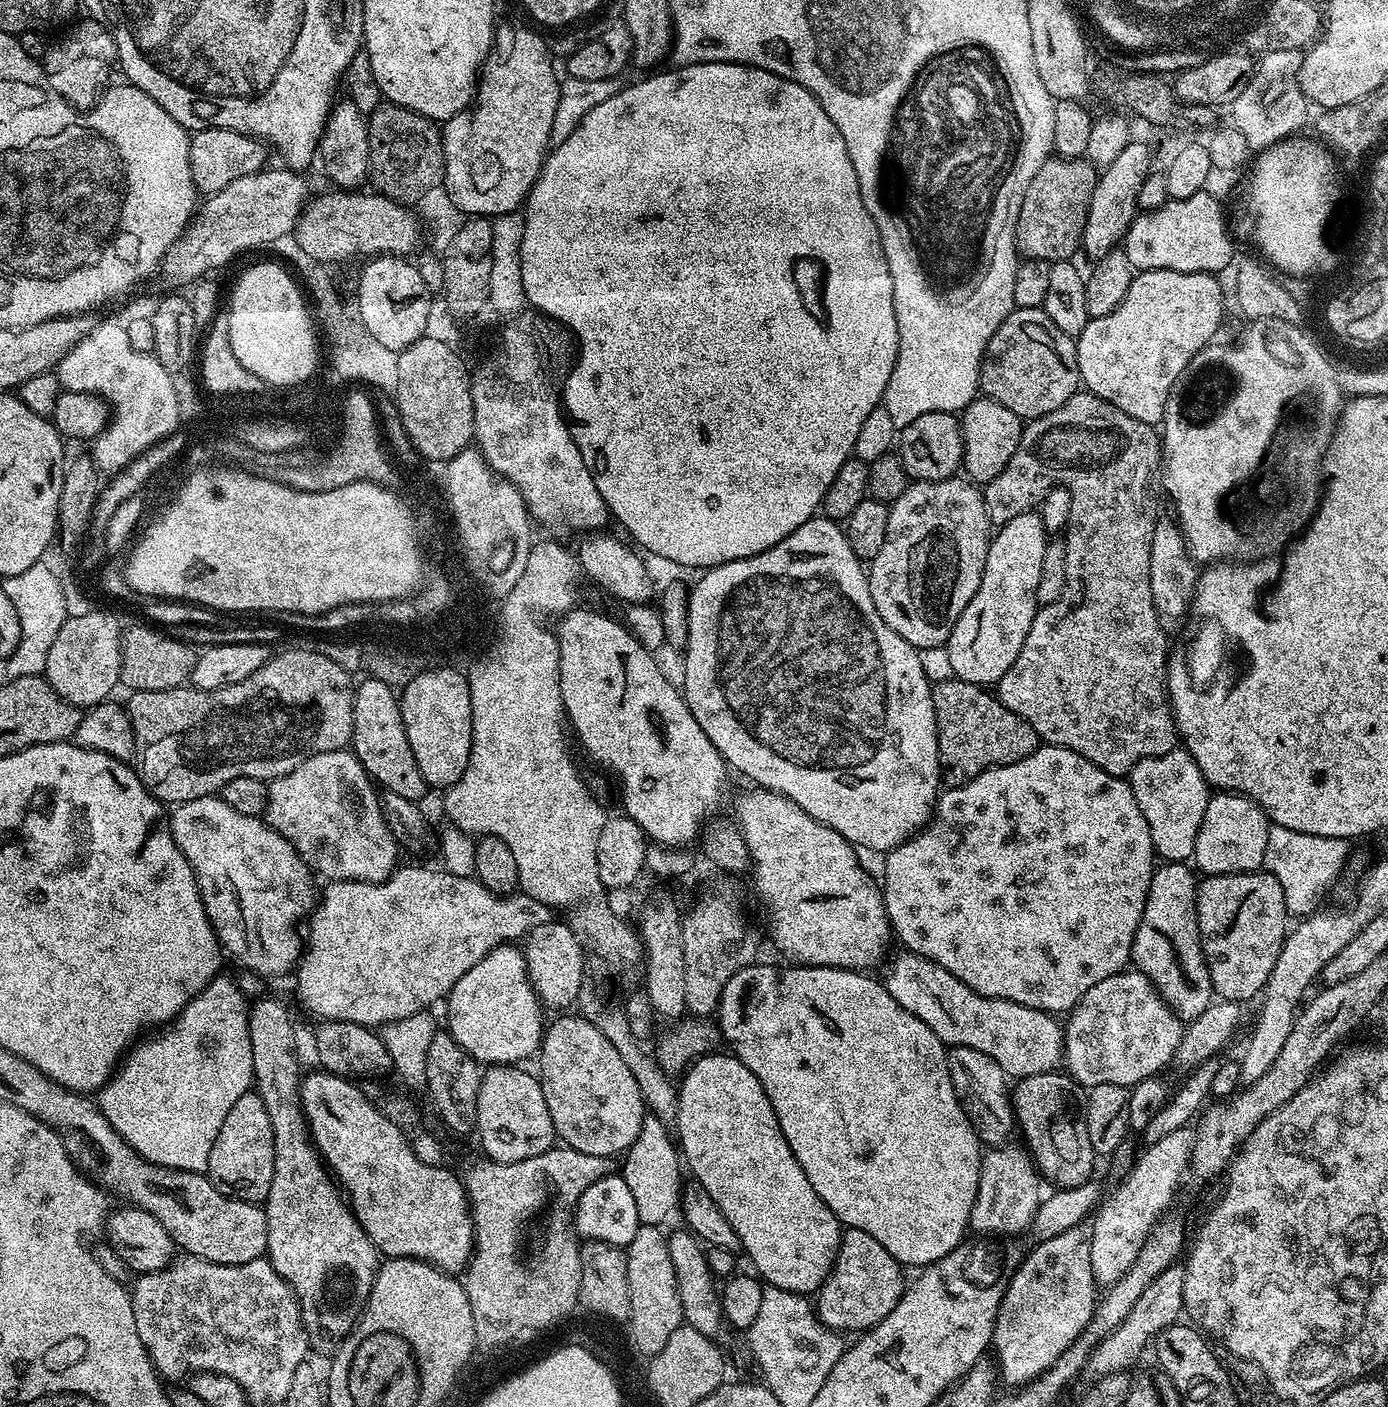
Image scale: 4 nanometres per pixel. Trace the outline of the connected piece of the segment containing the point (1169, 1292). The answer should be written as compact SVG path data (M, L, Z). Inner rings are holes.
M1177 1262L1162 1270L1150 1286L1146 1286L1146 1291L1142 1293L1142 1298L1134 1302L1134 1310L1126 1314L1124 1321L1116 1327L1112 1333L1101 1340L1088 1358L1087 1371L1093 1372L1093 1377L1115 1376L1123 1373L1124 1368L1128 1368L1144 1352L1144 1347L1149 1347L1150 1341L1158 1335L1164 1328L1177 1323L1184 1312L1184 1287L1186 1286L1186 1274L1184 1264Z

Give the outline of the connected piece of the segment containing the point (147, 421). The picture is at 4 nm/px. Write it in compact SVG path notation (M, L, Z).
M123 323L104 324L99 328L100 325L65 354L54 371L63 391L100 396L113 409L140 412L140 420L113 419L91 445L90 455L101 473L115 474L177 431L176 400L173 396L175 379L173 373L160 365L155 355L139 352L130 346L128 330Z

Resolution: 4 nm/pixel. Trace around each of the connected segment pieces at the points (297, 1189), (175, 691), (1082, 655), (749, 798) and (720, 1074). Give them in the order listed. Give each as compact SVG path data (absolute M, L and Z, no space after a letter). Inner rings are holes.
M272 996L266 997L265 1000L258 1001L257 1004L253 1003L248 1009L248 1029L250 1030L250 1046L252 1047L252 1074L255 1083L258 1085L262 1102L270 1114L270 1122L274 1130L274 1178L270 1182L270 1194L267 1200L263 1201L262 1204L266 1222L268 1223L268 1249L266 1259L272 1263L274 1270L278 1270L278 1274L283 1280L292 1287L292 1292L295 1294L296 1301L300 1307L300 1320L304 1324L304 1331L308 1333L309 1341L311 1341L313 1345L329 1344L329 1346L332 1346L343 1340L344 1337L352 1331L358 1319L358 1313L361 1311L364 1301L368 1299L368 1295L372 1289L372 1283L376 1277L378 1253L374 1245L370 1242L366 1230L362 1230L362 1226L356 1221L356 1215L352 1213L351 1207L346 1203L341 1189L334 1183L333 1177L330 1175L324 1161L320 1159L320 1153L316 1151L316 1145L313 1144L312 1137L308 1134L308 1122L304 1118L304 1109L300 1106L302 1071L300 1072L300 1064L296 1061L296 1052L292 1049L292 1016L288 1013L287 1006L284 1005L282 1001L275 1000Z
M292 648L289 652L280 652L273 655L250 678L243 682L234 682L225 688L218 690L198 690L191 686L182 688L171 688L170 690L158 690L157 692L132 692L129 700L126 700L128 716L132 719L134 726L134 738L136 739L135 759L140 760L138 771L140 780L148 787L148 793L155 796L157 800L168 806L185 804L198 798L215 796L223 788L226 782L231 782L234 778L258 778L265 782L277 780L280 776L290 774L306 758L314 754L323 752L339 752L347 749L352 742L352 727L354 726L354 698L356 697L356 688L348 685L350 674L338 662L334 662L330 657L325 656L323 651L316 650L311 652L308 648Z
M1077 390L1058 410L1050 410L1050 414L1038 417L1037 420L1029 420L1023 425L1018 450L1014 450L1014 458L1006 462L1006 470L998 474L998 478L989 480L983 485L984 505L986 514L993 526L999 526L1010 522L1010 518L1018 518L1018 514L1026 514L1033 511L1044 501L1044 495L1052 488L1065 488L1070 490L1072 499L1072 513L1068 519L1066 535L1063 537L1064 549L1066 550L1066 578L1059 585L1060 593L1056 600L1048 605L1037 607L1036 617L1030 626L1030 634L1026 634L1026 642L1022 642L1022 650L1018 650L1018 658L1014 658L1014 666L1002 674L1002 678L995 685L995 695L999 696L1002 706L1006 710L1014 710L1014 714L1021 716L1030 726L1034 726L1037 737L1045 745L1053 748L1065 748L1074 750L1074 754L1082 754L1094 766L1106 770L1106 774L1124 778L1132 771L1132 767L1142 758L1154 758L1172 751L1178 744L1176 720L1172 716L1172 706L1168 703L1168 682L1166 679L1166 665L1170 655L1168 640L1164 637L1165 629L1160 622L1160 615L1154 606L1154 594L1150 594L1150 546L1152 545L1152 529L1154 516L1148 513L1144 505L1144 495L1148 492L1148 479L1152 471L1157 471L1162 460L1162 440L1157 429L1146 422L1138 422L1138 418L1130 418L1122 410L1118 410L1110 402L1098 398L1093 392Z
M757 787L756 792L744 792L736 800L735 823L738 825L741 834L745 838L745 844L748 847L749 858L751 860L750 875L752 874L752 884L756 887L756 892L760 895L760 900L764 903L764 908L768 911L768 936L772 939L772 944L785 956L785 961L791 962L796 966L807 966L810 968L849 968L851 972L864 972L872 970L872 967L883 958L887 957L888 936L893 935L892 924L886 914L884 905L884 893L881 885L876 884L868 877L866 869L860 865L857 849L848 843L847 838L838 834L830 826L818 822L802 806L798 806L793 800L787 800L785 796L779 796L777 792L769 792L767 788Z
M705 1054L693 1060L683 1073L682 1079L684 1081L679 1081L678 1084L678 1110L676 1111L674 1121L674 1136L678 1141L678 1148L682 1153L683 1163L686 1165L687 1171L689 1168L696 1175L693 1176L695 1183L701 1184L706 1190L706 1194L710 1194L710 1198L714 1198L714 1202L720 1207L722 1214L730 1222L732 1229L738 1234L741 1249L745 1253L748 1251L748 1256L752 1259L753 1266L757 1268L755 1271L769 1285L801 1294L815 1293L820 1285L823 1284L824 1279L832 1273L833 1266L836 1265L836 1255L840 1249L840 1233L842 1231L840 1220L829 1210L826 1202L822 1202L822 1198L816 1193L814 1186L810 1186L802 1166L798 1166L798 1162L794 1158L794 1154L790 1150L782 1130L778 1126L776 1115L774 1114L774 1106L770 1106L770 1098L766 1098L766 1090L762 1090L762 1082L758 1082L756 1075L737 1056L731 1054L725 1054L725 1056L712 1055Z

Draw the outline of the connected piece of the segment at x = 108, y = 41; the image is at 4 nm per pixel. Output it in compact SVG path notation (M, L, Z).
M84 18L64 38L45 51L43 65L46 80L63 100L80 110L88 110L111 83L112 68L118 60L116 40L111 31L91 18Z

